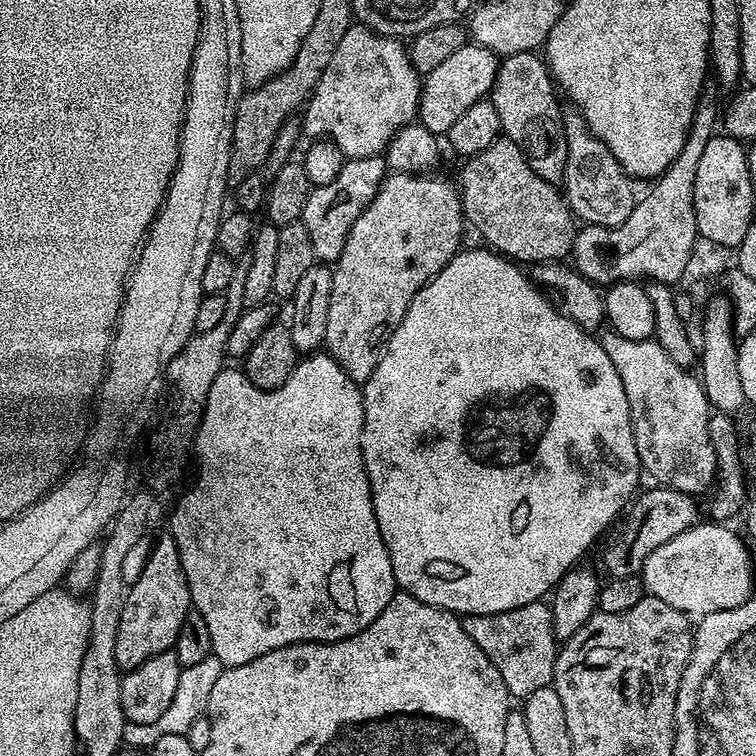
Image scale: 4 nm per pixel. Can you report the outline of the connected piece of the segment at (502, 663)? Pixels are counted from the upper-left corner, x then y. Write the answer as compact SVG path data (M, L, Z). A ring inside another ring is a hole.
M535 600L498 614L465 616L462 623L466 634L478 642L478 650L498 666L498 674L502 674L502 682L506 682L509 697L523 698L552 684L558 641L552 628L552 609L547 603Z

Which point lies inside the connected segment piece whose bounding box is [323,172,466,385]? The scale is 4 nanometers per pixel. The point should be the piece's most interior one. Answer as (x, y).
(413, 226)

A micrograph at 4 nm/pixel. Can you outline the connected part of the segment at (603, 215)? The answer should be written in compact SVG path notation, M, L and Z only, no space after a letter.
M579 111L565 113L564 133L567 148L562 192L573 215L584 224L607 228L622 226L622 222L630 218L630 210L634 210L638 199L637 193L632 193L633 177L624 171L618 158L610 154L606 142L589 130L588 123Z

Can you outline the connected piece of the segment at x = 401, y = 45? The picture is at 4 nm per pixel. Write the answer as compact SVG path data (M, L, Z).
M359 22L353 23L302 109L303 135L331 140L348 158L381 155L394 134L417 119L421 83L421 73L412 65L403 39L383 36Z

